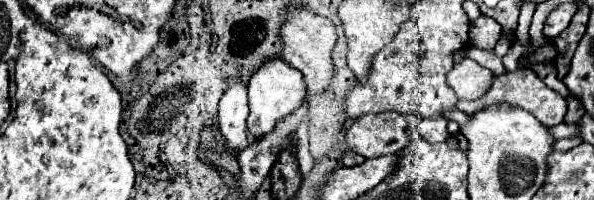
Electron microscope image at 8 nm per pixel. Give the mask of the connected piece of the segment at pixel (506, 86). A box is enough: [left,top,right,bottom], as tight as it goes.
[459,69,565,127]

